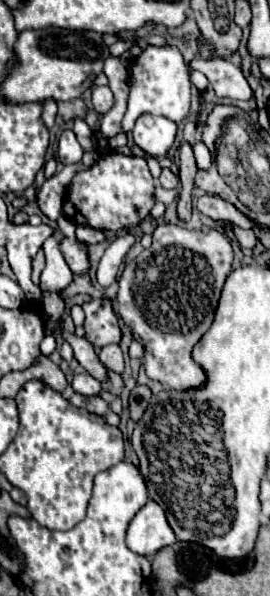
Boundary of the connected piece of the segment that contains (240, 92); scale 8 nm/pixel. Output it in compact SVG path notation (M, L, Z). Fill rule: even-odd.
M195 56L189 62L189 68L203 72L209 80L209 86L213 86L215 94L221 98L249 100L253 96L245 76L241 74L241 68L221 56L209 56L209 58Z

